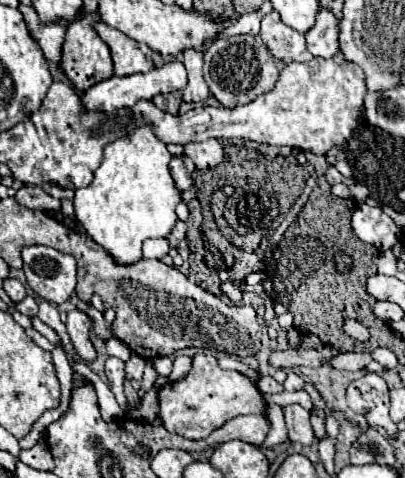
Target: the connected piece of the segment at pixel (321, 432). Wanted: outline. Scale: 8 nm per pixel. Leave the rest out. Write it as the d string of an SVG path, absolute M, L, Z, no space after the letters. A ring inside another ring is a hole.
M310 410L310 422L312 422L312 430L314 430L314 436L318 440L324 440L326 438L326 428L324 428L324 418L316 416L312 410Z

